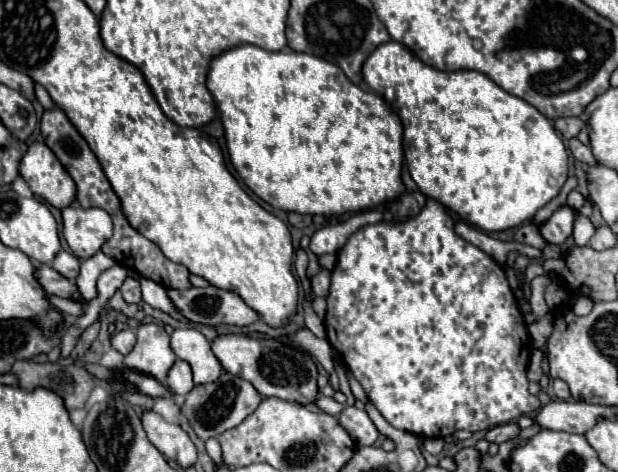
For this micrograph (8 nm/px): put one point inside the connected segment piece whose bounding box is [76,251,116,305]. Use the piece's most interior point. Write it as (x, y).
(90, 269)

